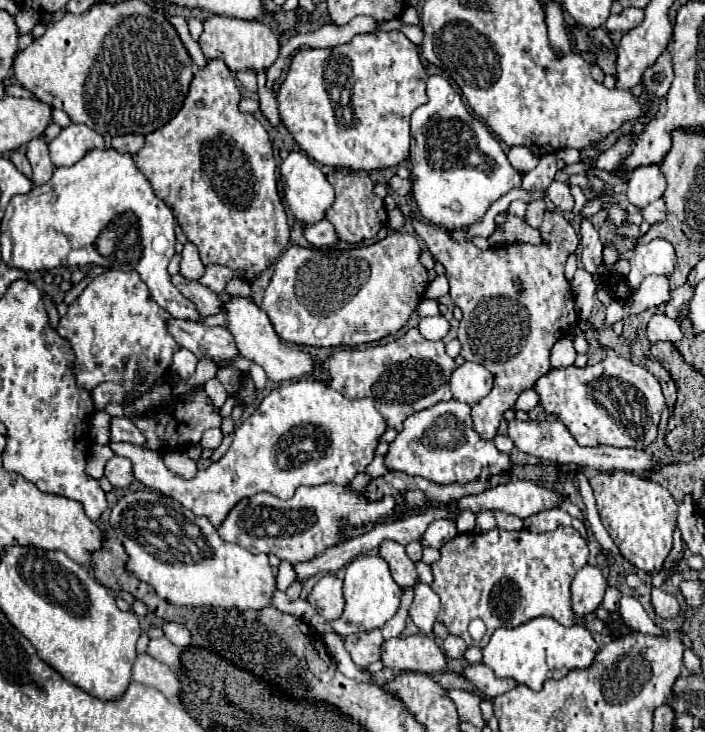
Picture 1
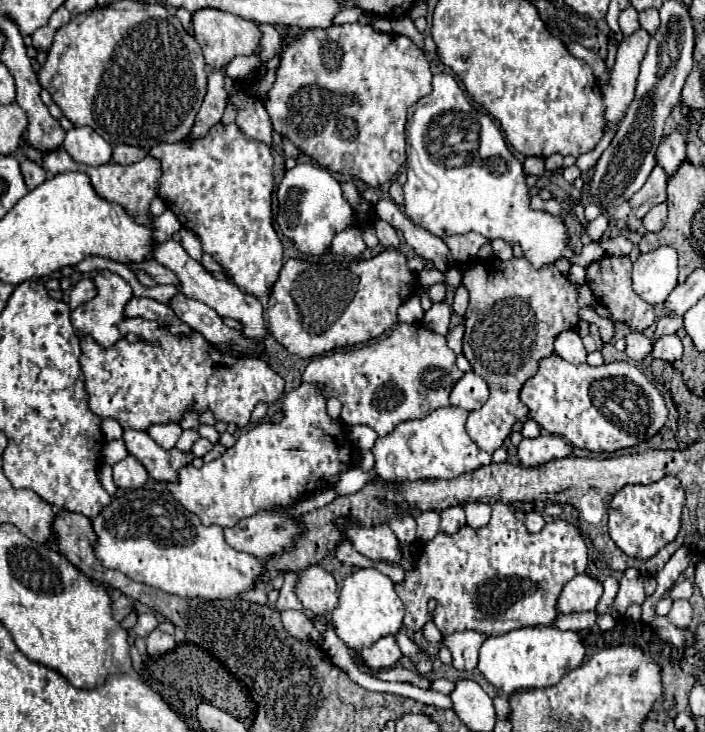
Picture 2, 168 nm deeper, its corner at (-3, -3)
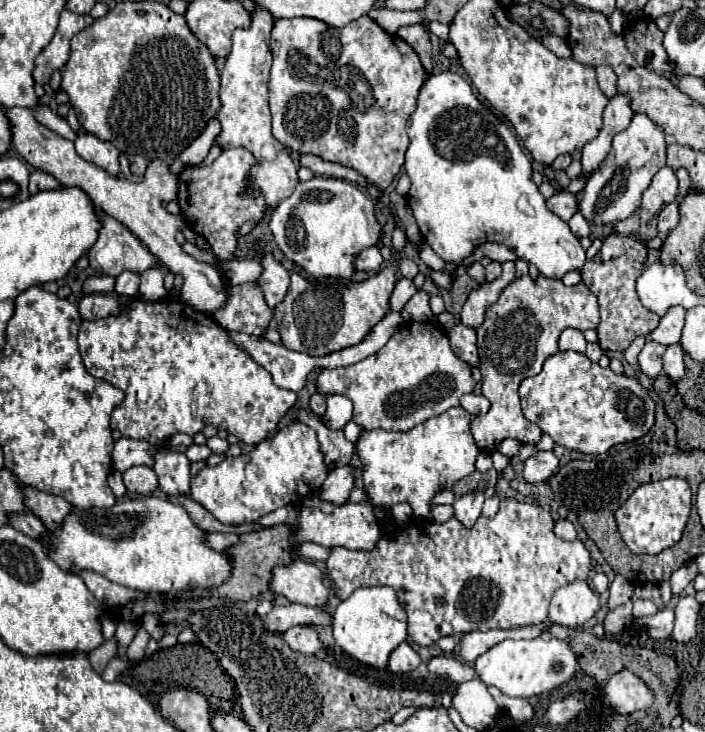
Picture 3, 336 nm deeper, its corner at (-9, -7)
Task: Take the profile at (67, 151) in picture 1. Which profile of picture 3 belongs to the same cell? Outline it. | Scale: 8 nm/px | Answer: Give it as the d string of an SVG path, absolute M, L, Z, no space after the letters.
M84 133L84 135L76 137L74 145L76 145L76 153L84 161L90 161L90 163L102 167L110 175L118 175L118 155L120 155L120 151L110 141L102 141L92 133Z

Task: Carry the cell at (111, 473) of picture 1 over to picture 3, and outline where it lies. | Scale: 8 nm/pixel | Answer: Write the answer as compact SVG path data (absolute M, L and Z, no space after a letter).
M130 467L128 471L122 473L122 479L124 479L124 485L130 493L142 493L142 495L148 495L152 493L156 487L158 487L158 477L156 473L150 469L150 467Z

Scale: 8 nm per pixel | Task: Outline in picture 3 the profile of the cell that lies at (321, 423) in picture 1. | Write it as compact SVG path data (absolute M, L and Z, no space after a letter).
M294 421L286 427L282 427L272 439L258 443L250 453L244 453L240 457L226 457L216 467L204 467L192 479L190 493L186 497L200 503L220 523L246 523L246 521L258 521L260 517L264 517L280 507L300 505L302 499L318 495L326 477L328 477L328 465L324 461L324 453L320 451L316 431L304 423Z

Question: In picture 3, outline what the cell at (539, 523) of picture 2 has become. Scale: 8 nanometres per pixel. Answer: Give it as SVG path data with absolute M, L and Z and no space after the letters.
M556 519L554 523L554 533L560 537L560 539L566 539L566 541L572 541L576 539L576 531L574 531L574 525L566 519Z

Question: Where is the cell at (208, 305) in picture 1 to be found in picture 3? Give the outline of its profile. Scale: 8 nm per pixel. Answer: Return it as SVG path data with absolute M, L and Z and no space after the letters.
M100 209L98 215L102 217L102 229L98 241L88 251L88 261L94 271L116 277L122 269L144 273L146 269L158 267L158 259L140 243L138 237L134 237L134 233L130 233L130 229Z

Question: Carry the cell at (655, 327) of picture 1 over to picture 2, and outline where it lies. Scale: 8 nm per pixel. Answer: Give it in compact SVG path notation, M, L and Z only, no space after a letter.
M668 335L668 337L660 337L654 343L652 349L652 357L654 359L662 359L668 363L674 363L682 357L682 341L678 339L678 335Z

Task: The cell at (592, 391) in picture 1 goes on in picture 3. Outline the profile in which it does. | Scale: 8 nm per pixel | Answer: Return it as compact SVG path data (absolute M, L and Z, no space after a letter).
M576 351L550 355L536 377L520 383L520 401L526 419L548 433L556 445L588 455L606 453L614 445L640 439L656 421L656 403L636 377L602 369Z

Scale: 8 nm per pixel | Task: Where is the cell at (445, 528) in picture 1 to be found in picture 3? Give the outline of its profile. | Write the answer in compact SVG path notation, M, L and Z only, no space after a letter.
M470 491L462 497L458 497L452 507L454 507L454 517L464 525L464 527L472 527L476 523L476 519L480 517L482 511L482 503L484 503L486 495L484 491Z

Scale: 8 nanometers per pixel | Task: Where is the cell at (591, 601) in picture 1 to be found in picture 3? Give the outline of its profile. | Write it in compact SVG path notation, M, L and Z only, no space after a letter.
M574 581L554 593L548 619L556 625L580 627L588 623L598 613L598 609L598 593L594 593L586 581Z

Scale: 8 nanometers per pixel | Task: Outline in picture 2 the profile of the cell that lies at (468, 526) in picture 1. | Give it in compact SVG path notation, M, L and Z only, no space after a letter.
M468 503L466 507L466 519L468 519L468 525L478 529L478 527L484 527L488 521L490 521L490 513L492 513L492 507L488 503Z

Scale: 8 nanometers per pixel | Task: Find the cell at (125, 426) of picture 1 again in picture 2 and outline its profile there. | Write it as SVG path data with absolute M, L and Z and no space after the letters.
M128 429L124 431L128 451L148 469L148 475L156 481L178 481L178 471L192 463L192 453L182 453L176 447L162 449L148 433Z

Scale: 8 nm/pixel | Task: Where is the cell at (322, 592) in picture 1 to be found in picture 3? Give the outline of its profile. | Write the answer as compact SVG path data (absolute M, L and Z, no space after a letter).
M296 559L288 567L274 569L270 589L276 595L284 595L288 601L322 607L328 603L328 597L332 593L332 581L314 563Z

